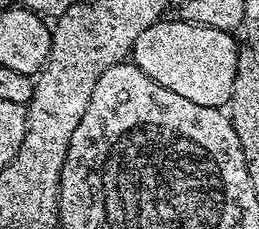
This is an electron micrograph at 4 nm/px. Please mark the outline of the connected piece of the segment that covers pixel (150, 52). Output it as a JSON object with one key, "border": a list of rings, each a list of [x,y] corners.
{"border":[[[171,18],[149,25],[149,29],[137,37],[133,61],[146,75],[153,77],[157,85],[173,89],[173,93],[180,97],[189,97],[189,101],[196,105],[226,108],[233,93],[233,77],[237,77],[240,44],[235,43],[236,36],[230,31],[209,29]]]}

